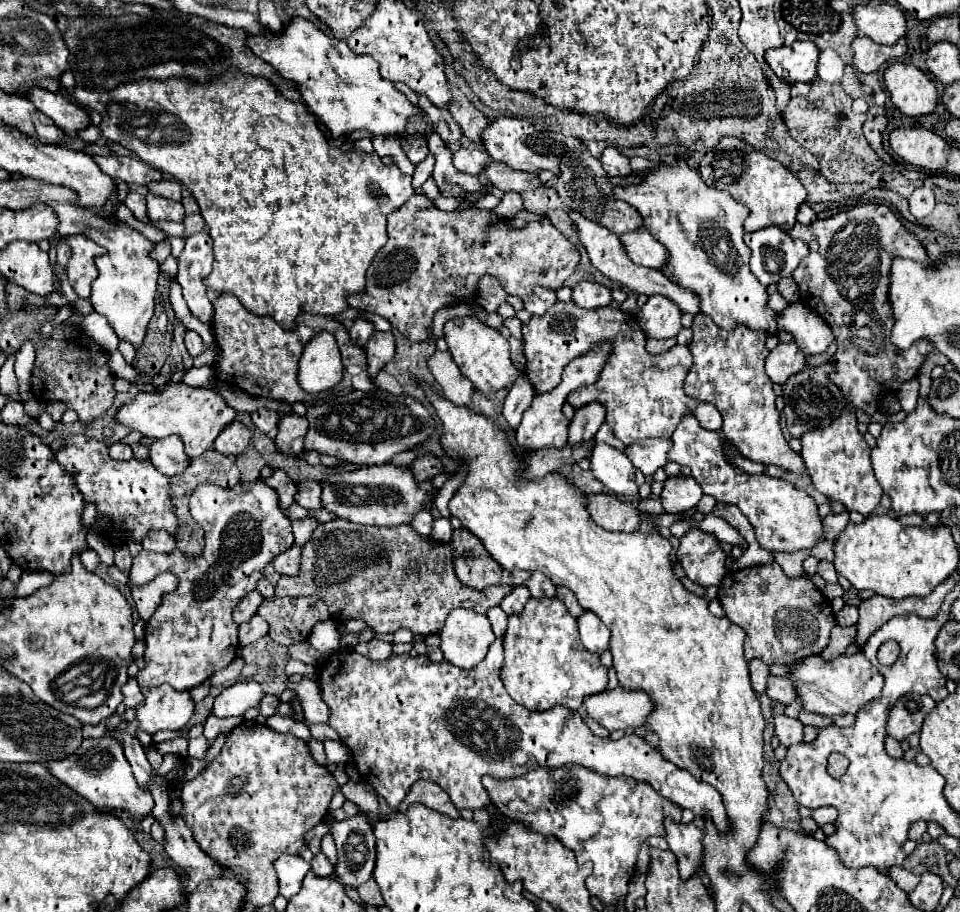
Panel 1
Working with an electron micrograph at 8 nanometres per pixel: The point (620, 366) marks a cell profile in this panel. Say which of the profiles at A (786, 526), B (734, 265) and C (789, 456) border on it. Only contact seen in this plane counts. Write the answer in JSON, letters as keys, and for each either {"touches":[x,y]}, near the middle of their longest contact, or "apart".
{"A":{"touches":[698,423]},"B":"apart","C":{"touches":[693,397]}}

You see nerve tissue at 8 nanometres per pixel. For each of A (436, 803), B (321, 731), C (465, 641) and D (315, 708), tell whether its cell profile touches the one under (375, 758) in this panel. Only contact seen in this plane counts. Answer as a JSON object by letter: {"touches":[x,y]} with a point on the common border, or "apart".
{"A":{"touches":[437,784]},"B":{"touches":[335,730]},"C":{"touches":[473,665]},"D":{"touches":[324,700]}}

